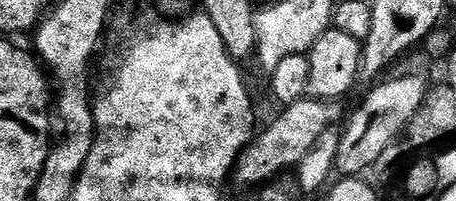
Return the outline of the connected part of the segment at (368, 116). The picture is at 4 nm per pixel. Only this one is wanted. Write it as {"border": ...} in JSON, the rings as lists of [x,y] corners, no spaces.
{"border":[[[409,73],[406,77],[393,77],[390,81],[382,80],[365,97],[365,102],[344,122],[345,129],[340,130],[339,153],[336,172],[345,177],[360,178],[373,168],[375,159],[391,147],[391,143],[400,137],[409,125],[409,120],[423,107],[425,96],[429,94],[431,82],[421,73]]]}

